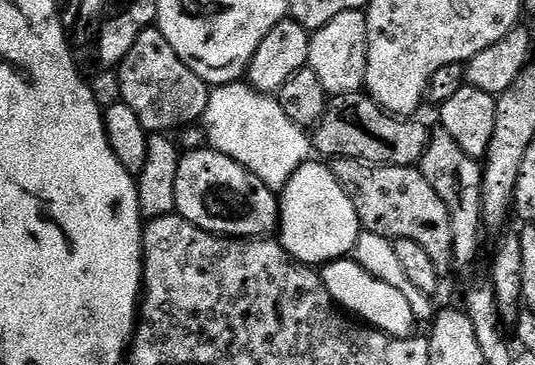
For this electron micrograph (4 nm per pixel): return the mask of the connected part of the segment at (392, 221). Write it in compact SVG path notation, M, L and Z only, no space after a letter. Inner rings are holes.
M336 159L330 164L335 179L343 186L353 209L357 211L359 225L363 231L377 233L389 240L404 239L413 241L429 253L433 265L440 273L446 272L453 263L453 227L449 225L449 213L444 202L433 193L433 187L425 181L422 171L414 167L376 167L358 159Z

